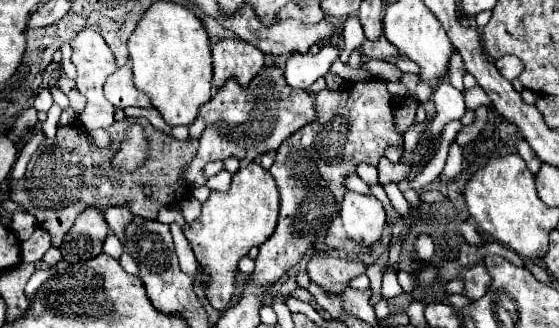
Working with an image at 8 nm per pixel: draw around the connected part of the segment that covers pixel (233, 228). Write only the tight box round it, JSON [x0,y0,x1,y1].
[184,161,278,311]

